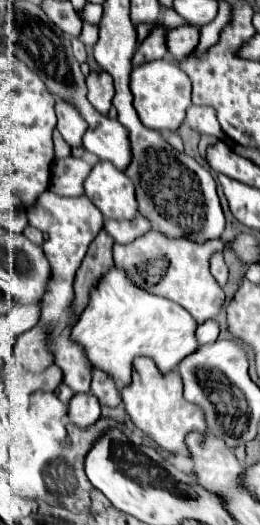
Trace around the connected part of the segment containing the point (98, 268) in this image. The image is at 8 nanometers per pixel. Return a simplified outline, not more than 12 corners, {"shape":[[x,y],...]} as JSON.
{"shape":[[107,231],[89,245],[75,279],[75,315],[89,289],[113,267],[113,237]]}

